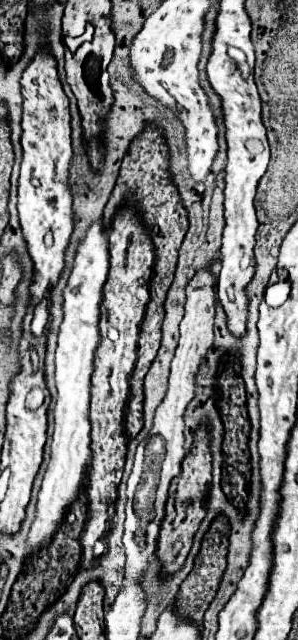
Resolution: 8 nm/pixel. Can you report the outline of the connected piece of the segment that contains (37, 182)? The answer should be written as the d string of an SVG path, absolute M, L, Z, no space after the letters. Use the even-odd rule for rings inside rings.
M48 47L38 53L22 73L22 147L24 159L18 179L18 213L28 251L34 261L32 297L40 297L48 285L54 285L64 267L64 249L72 235L72 197L68 191L68 165L72 159L70 145L70 113L68 97L62 89L56 59ZM52 233L52 245L44 243L44 235Z

